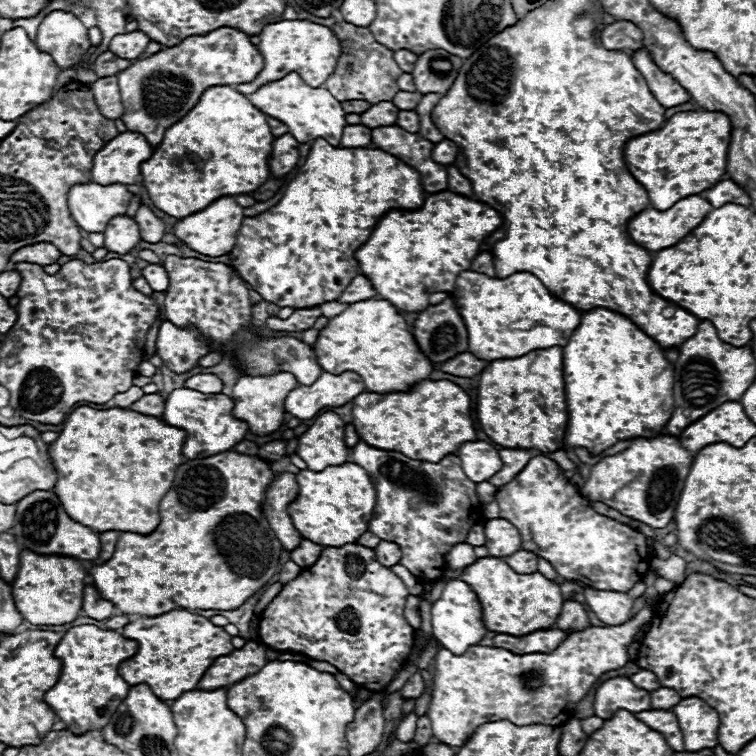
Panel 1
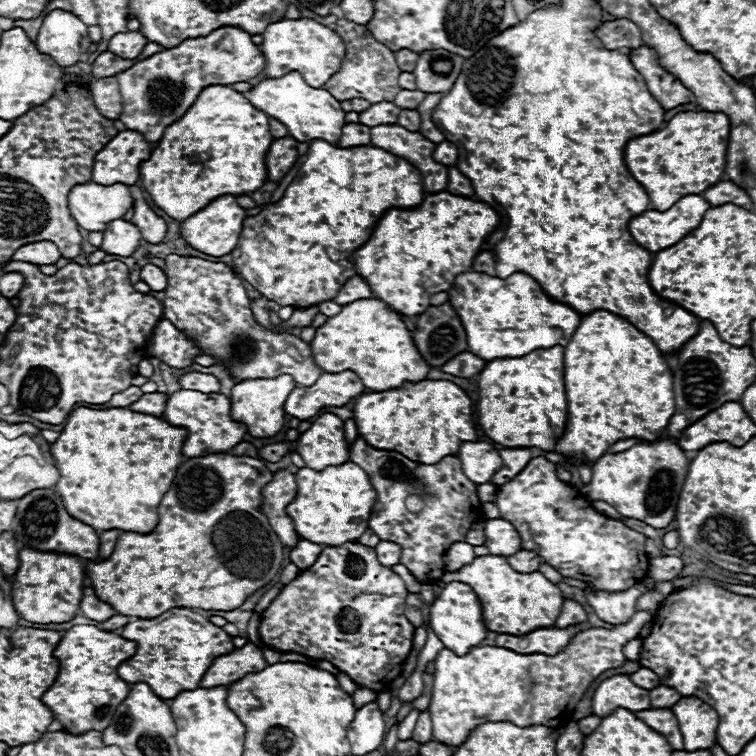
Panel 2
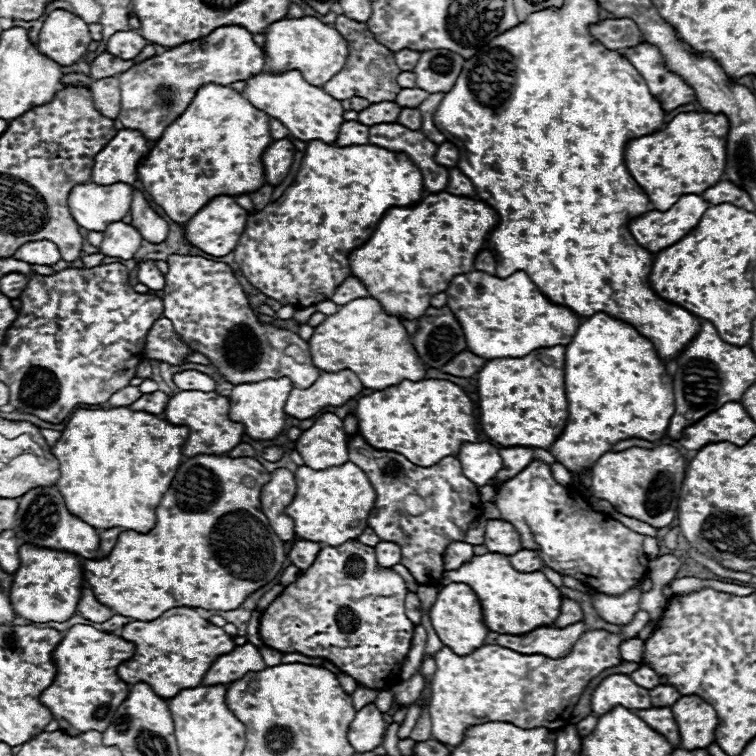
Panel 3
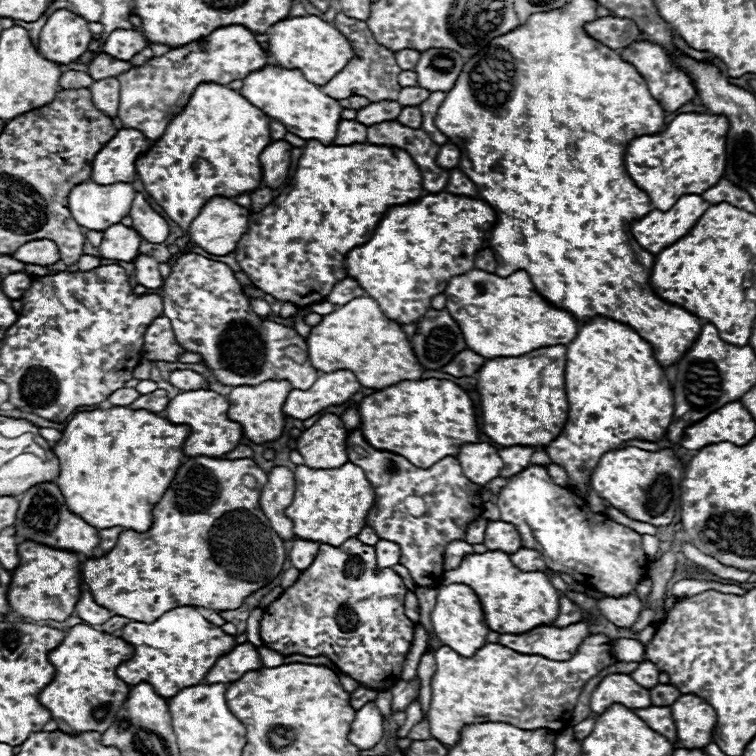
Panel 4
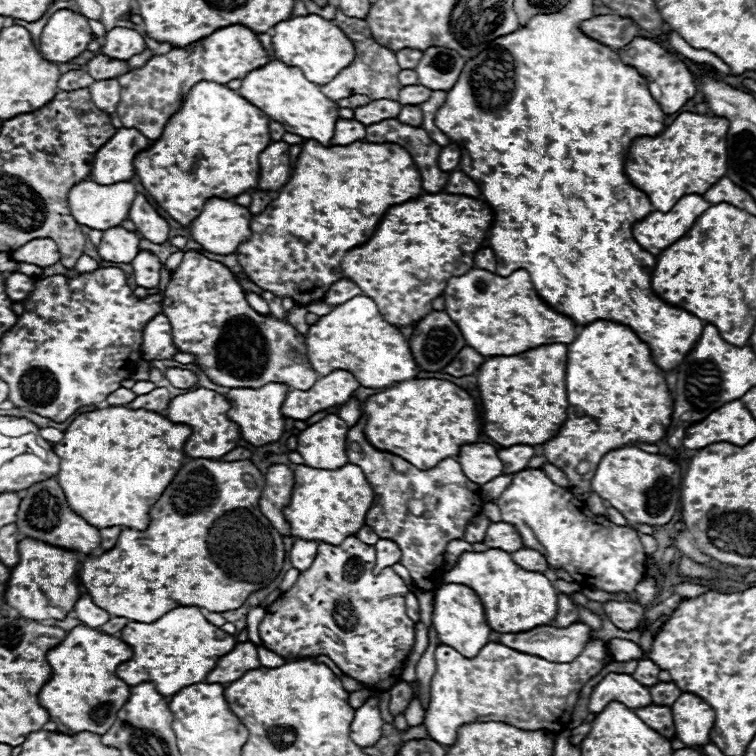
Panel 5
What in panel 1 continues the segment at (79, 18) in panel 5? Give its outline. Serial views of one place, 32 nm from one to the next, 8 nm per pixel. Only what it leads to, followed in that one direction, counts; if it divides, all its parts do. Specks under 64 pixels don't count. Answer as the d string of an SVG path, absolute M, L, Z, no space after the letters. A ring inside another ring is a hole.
M54 10L42 20L34 42L38 50L50 54L62 70L78 64L90 48L88 28L78 16L62 10Z

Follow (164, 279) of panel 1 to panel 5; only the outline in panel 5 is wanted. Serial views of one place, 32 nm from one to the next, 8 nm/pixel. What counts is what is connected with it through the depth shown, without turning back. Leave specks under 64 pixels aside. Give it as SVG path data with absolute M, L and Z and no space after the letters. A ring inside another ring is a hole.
M140 250L138 256L130 262L134 268L134 280L142 288L156 288L160 282L162 262L148 250Z

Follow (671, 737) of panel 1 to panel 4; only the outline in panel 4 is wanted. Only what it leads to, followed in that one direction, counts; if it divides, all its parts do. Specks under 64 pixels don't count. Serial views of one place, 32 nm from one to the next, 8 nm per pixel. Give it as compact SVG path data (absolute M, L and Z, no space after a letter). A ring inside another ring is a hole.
M648 706L648 708L638 708L636 714L656 732L660 732L662 736L666 736L670 742L676 742L676 724L672 718L670 708L656 708L656 706Z

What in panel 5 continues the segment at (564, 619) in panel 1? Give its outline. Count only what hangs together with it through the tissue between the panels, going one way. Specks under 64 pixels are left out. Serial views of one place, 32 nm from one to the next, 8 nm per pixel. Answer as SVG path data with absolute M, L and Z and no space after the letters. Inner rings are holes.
M558 594L558 612L556 612L556 618L552 620L552 626L570 626L578 622L578 608L576 604L566 596L566 594Z

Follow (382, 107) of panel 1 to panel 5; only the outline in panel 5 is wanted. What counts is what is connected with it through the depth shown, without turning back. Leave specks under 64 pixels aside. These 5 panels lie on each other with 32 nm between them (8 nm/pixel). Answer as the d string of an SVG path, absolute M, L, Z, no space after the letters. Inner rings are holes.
M372 100L366 106L354 108L354 120L362 122L364 126L376 124L384 118L396 118L400 108L402 108L402 104L396 100Z

